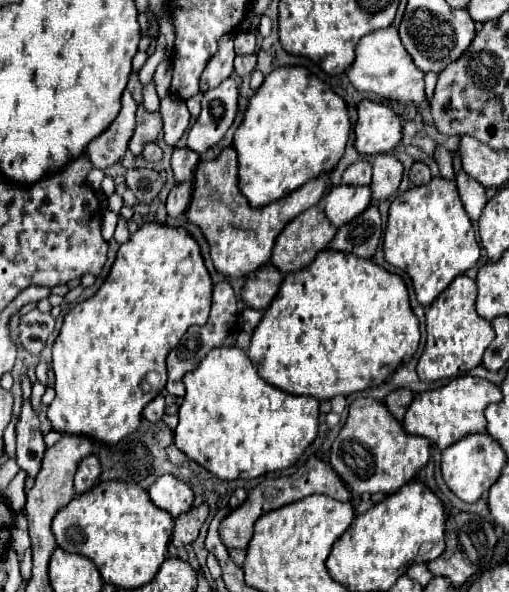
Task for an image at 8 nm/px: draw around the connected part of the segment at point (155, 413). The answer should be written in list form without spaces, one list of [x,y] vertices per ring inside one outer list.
[[[158,394],[146,408],[144,408],[144,418],[146,420],[150,420],[150,422],[158,422],[158,420],[162,420],[162,416],[164,416],[164,408],[166,408],[166,404],[164,404],[164,396],[162,394]]]

